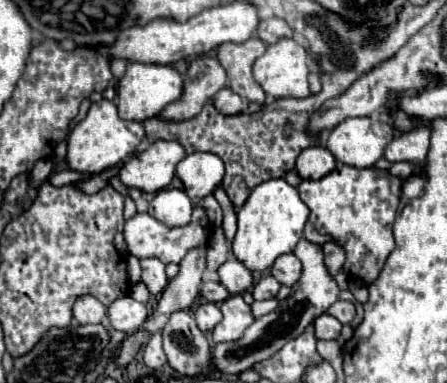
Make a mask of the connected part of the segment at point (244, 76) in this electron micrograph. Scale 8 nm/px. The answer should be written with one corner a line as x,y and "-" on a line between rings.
249,38
243,44
221,44
217,58
227,72
229,88
241,98
257,104
265,104
265,92
253,78
253,62
265,52
267,44
259,38

